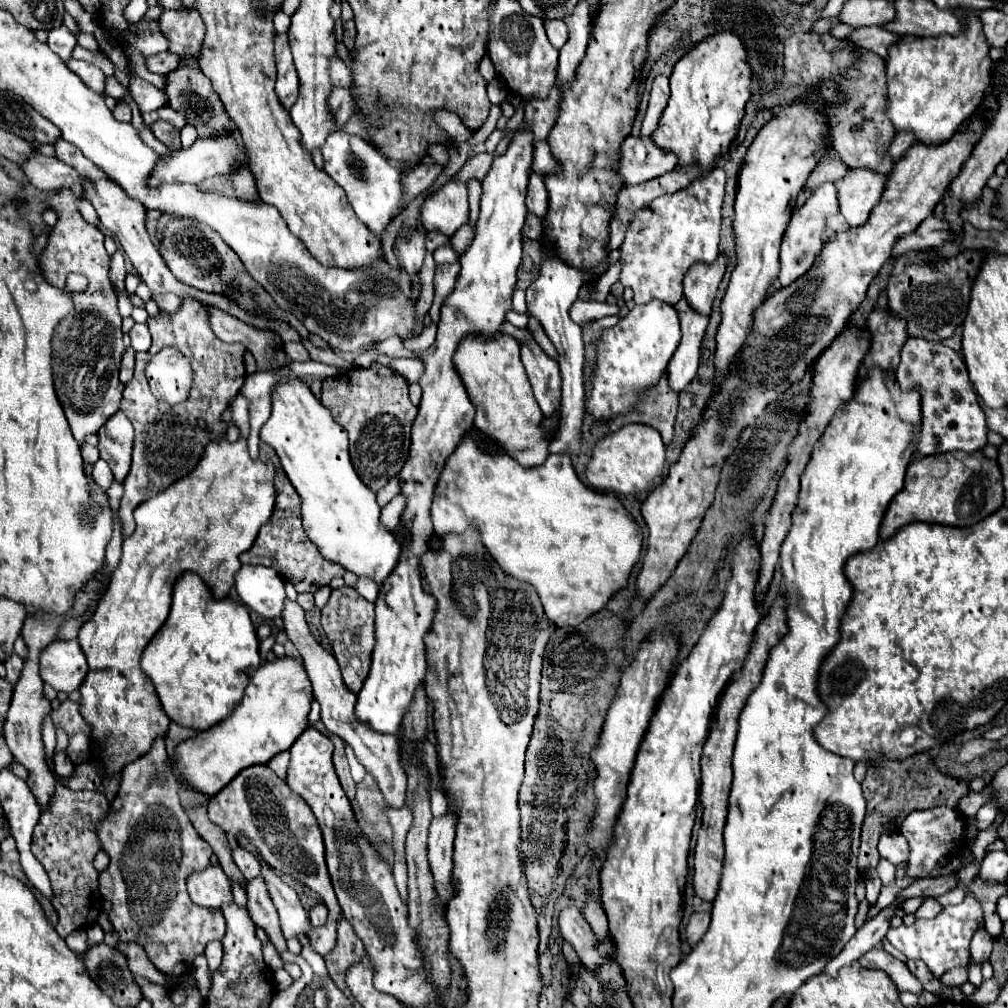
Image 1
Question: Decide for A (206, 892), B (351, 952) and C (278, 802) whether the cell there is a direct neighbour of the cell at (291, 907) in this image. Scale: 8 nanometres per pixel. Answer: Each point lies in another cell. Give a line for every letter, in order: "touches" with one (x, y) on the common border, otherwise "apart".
A: apart
B: apart
C: touches (264, 861)

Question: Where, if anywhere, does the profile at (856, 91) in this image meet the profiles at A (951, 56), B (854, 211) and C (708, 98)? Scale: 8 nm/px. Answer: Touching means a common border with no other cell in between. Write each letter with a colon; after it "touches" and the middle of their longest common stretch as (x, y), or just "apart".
A: touches (885, 99)
B: touches (868, 169)
C: touches (741, 120)

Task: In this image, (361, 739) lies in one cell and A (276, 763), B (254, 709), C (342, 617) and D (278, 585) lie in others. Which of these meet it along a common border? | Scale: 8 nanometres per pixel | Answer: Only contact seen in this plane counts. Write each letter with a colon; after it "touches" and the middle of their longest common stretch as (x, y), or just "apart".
A: apart
B: touches (308, 678)
C: touches (341, 675)
D: touches (283, 608)

